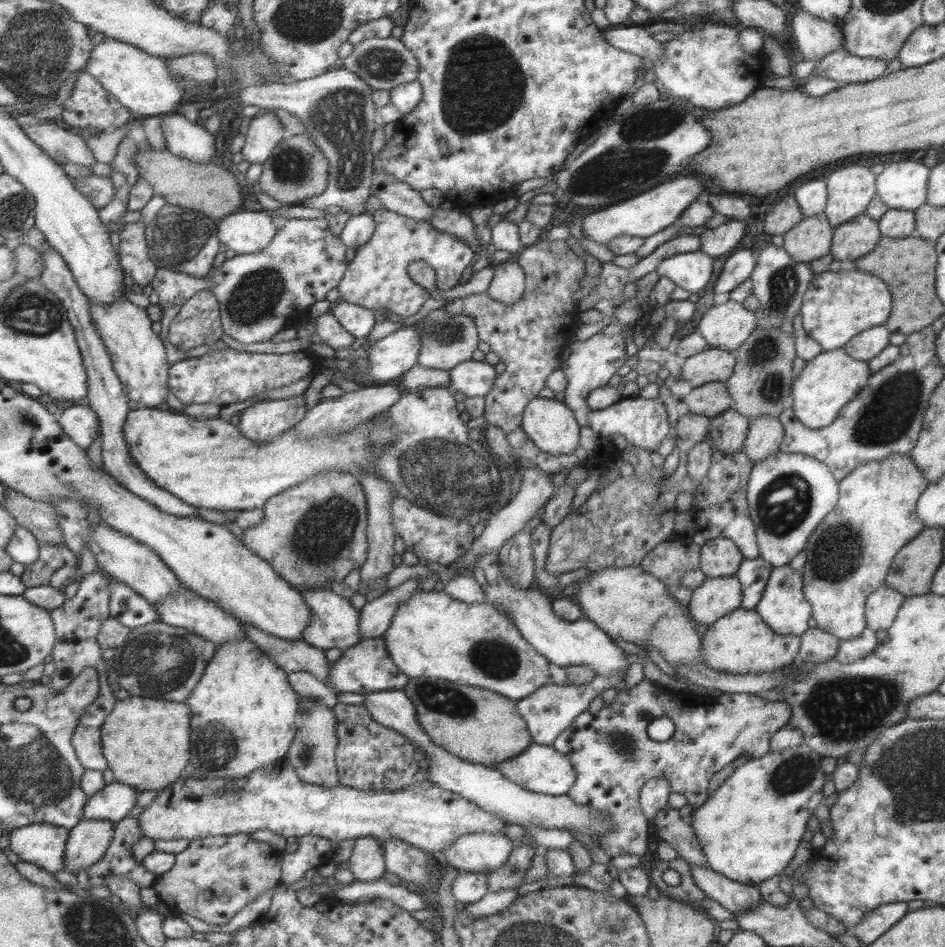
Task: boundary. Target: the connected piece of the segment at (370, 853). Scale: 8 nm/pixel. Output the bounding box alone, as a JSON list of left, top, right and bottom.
[348,836,386,882]

